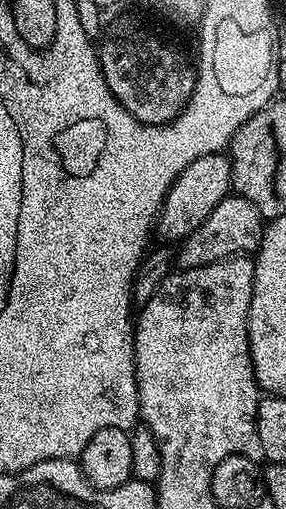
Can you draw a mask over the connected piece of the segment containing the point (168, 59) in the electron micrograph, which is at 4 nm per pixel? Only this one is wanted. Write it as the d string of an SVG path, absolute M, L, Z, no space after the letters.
M121 16L115 19L112 25L110 23L104 29L97 53L99 66L105 76L106 84L109 85L109 90L123 105L123 110L132 114L138 122L143 122L146 126L163 126L167 122L172 122L187 107L197 81L194 65L192 63L190 65L181 53L159 37L137 25L133 17Z

